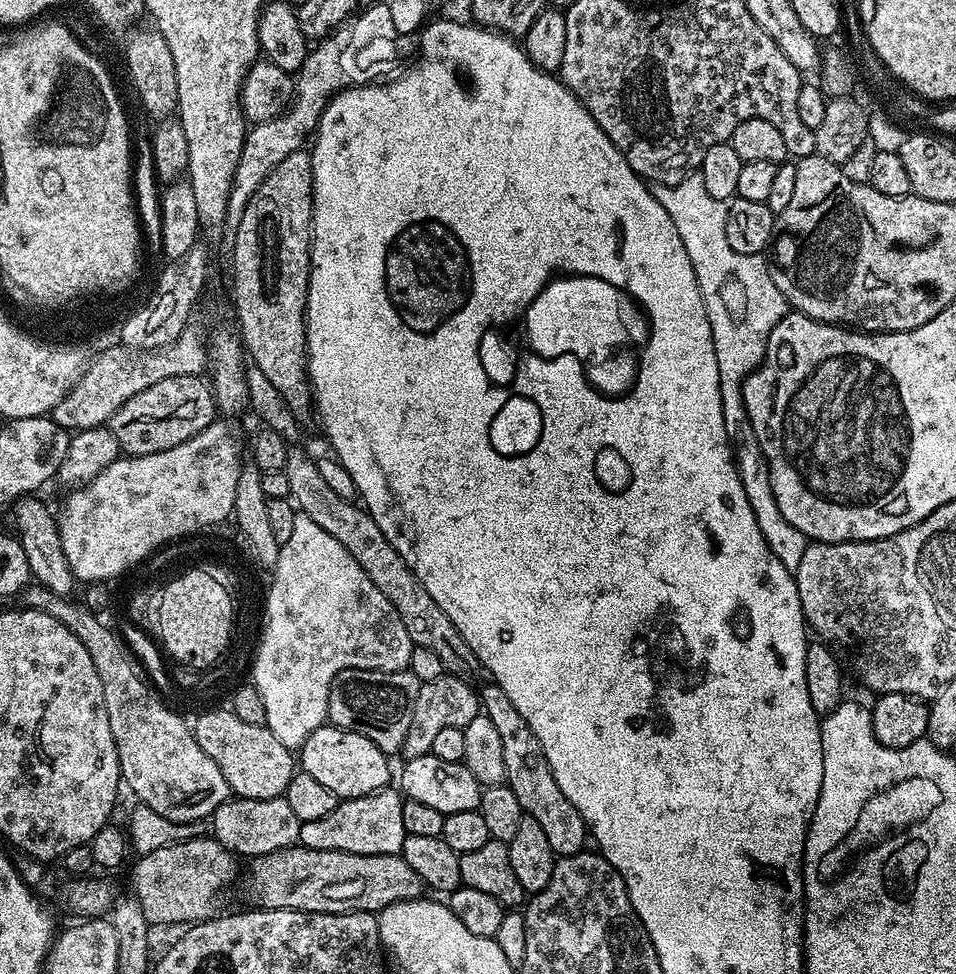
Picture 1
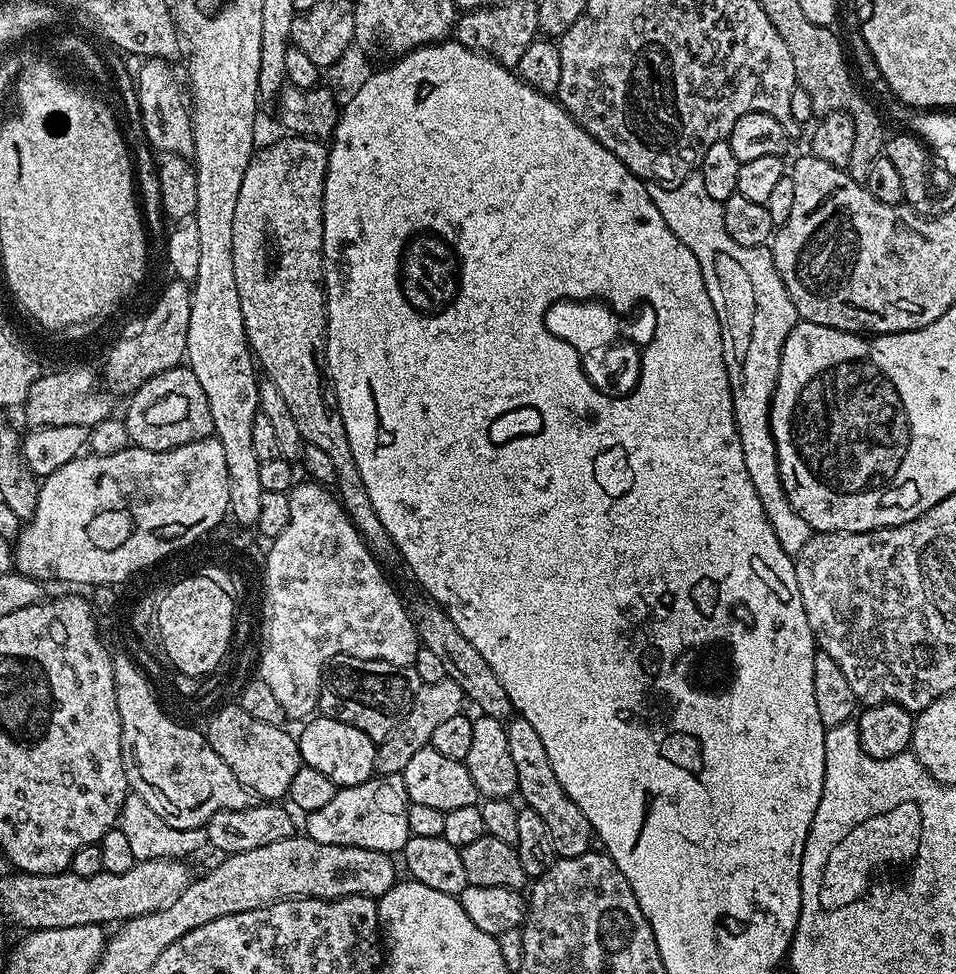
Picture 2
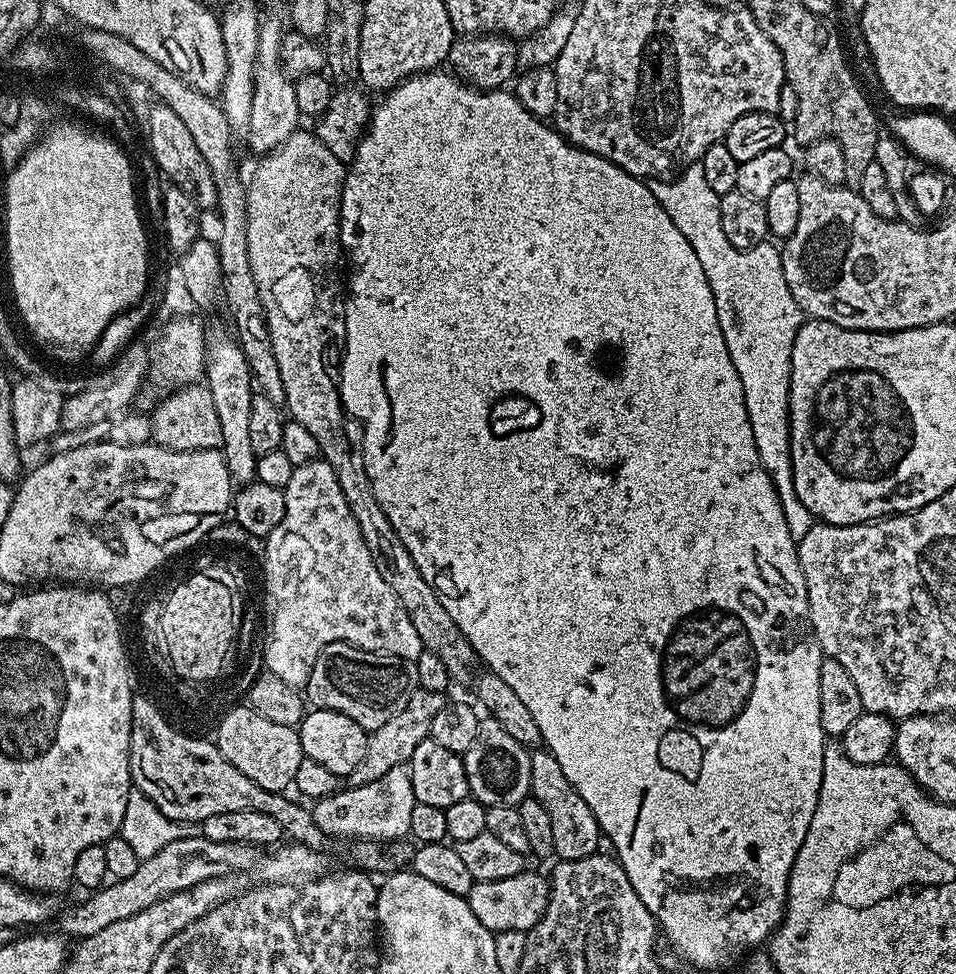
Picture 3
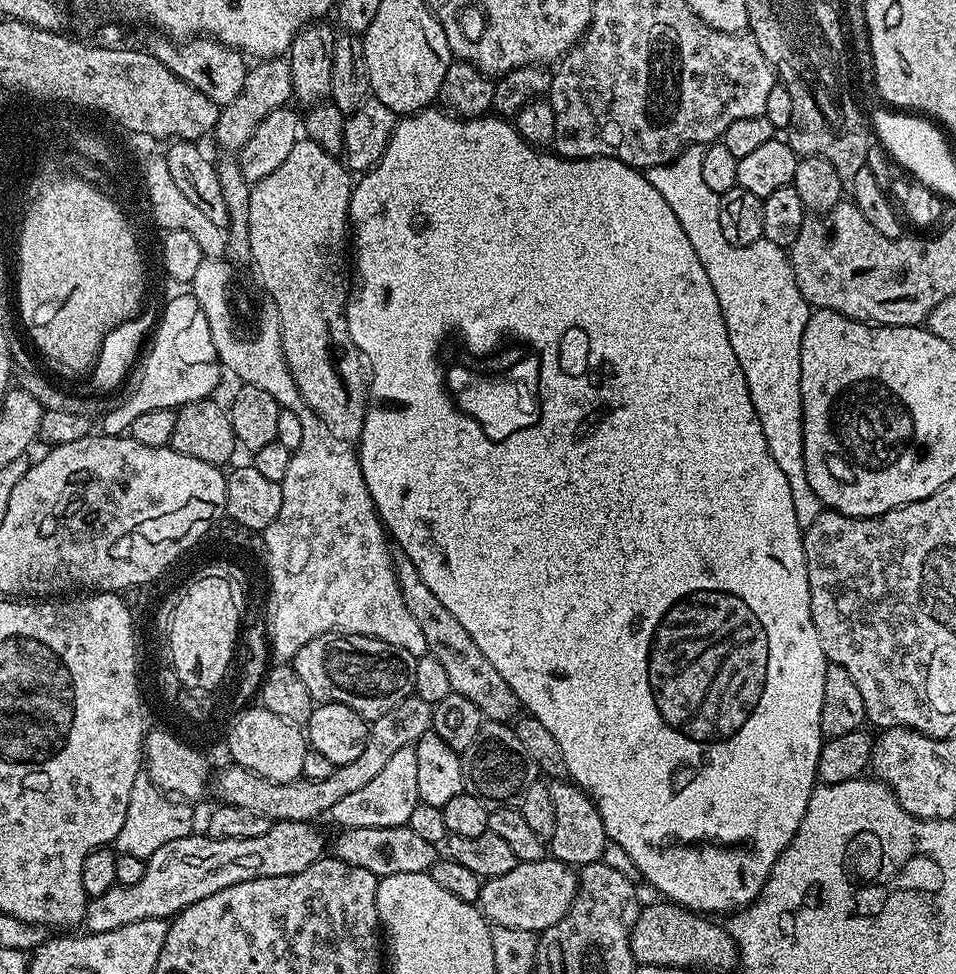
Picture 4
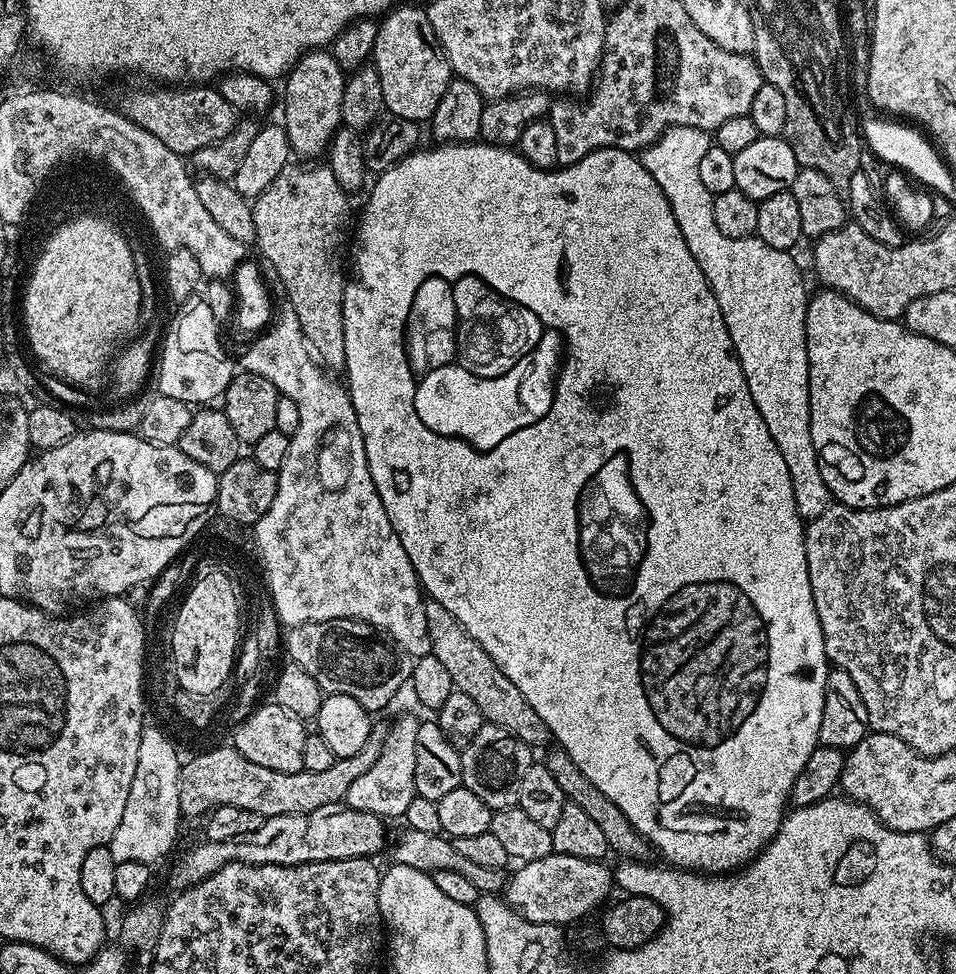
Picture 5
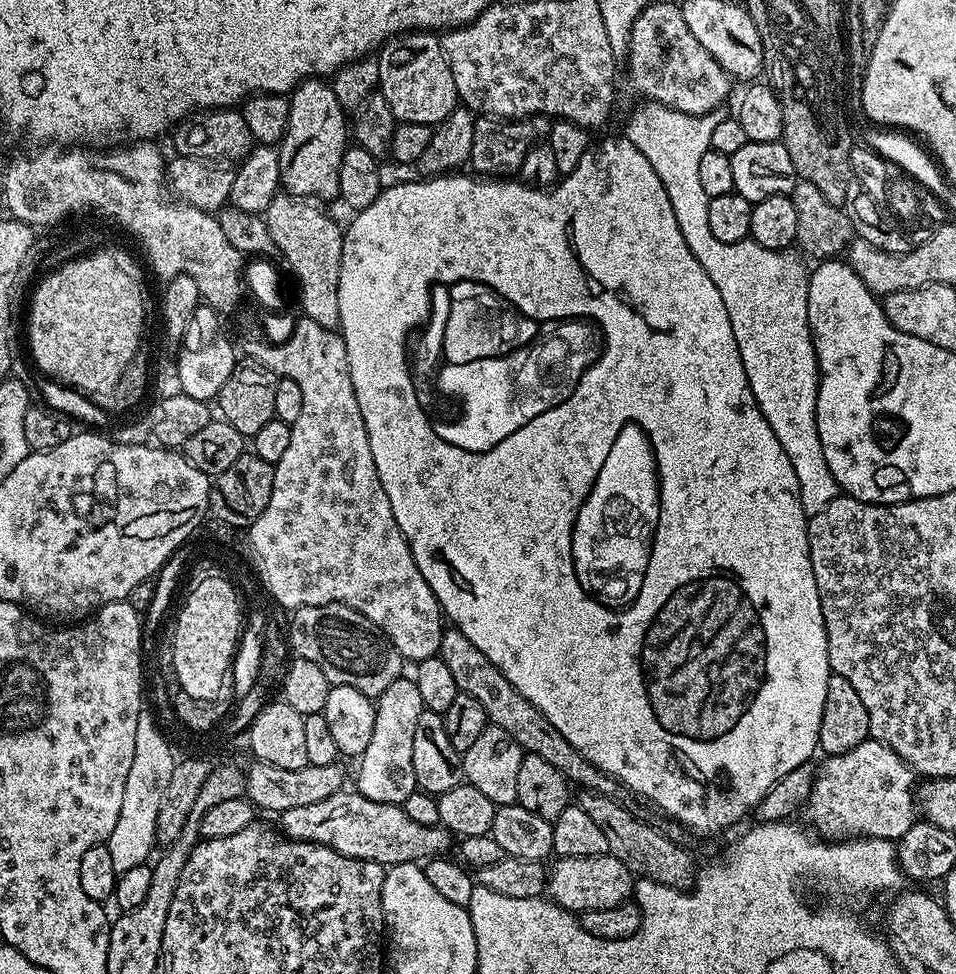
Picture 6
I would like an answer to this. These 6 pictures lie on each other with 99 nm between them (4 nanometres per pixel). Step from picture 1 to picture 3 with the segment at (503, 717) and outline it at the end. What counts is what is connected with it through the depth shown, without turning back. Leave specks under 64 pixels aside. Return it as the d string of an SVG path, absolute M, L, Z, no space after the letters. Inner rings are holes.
M540 746L532 752L530 758L531 799L542 802L546 814L550 817L550 827L554 833L554 853L560 860L577 860L597 855L596 848L602 844L602 833L594 818L594 810L586 806L586 801L574 786L570 786L566 774L562 774L562 766L558 766L558 758L547 748Z

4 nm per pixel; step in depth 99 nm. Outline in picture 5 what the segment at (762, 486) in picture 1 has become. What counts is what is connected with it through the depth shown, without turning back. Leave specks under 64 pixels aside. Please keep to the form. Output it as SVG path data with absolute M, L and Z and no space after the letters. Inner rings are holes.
M674 126L667 128L649 148L643 149L642 159L644 171L662 186L662 194L666 194L666 202L670 202L670 210L674 210L674 218L678 222L678 230L682 230L682 238L686 238L686 246L690 246L690 254L702 266L702 274L706 274L706 282L712 287L714 298L722 310L722 318L726 322L726 330L730 330L730 342L740 359L742 374L746 374L746 386L750 386L750 398L754 398L754 406L762 414L762 422L766 422L766 430L770 430L770 438L778 442L778 450L782 450L782 458L786 462L786 470L790 470L790 486L794 486L794 502L798 506L801 520L807 522L818 518L818 514L826 514L833 504L833 498L826 482L822 482L822 470L818 470L818 454L814 450L814 442L810 438L810 394L808 393L808 355L806 354L806 310L810 299L809 289L804 289L804 276L796 265L792 252L774 250L774 246L766 246L759 236L746 238L726 238L722 230L714 223L713 194L706 190L702 182L699 167L706 150L714 146L714 140L705 129L694 126Z

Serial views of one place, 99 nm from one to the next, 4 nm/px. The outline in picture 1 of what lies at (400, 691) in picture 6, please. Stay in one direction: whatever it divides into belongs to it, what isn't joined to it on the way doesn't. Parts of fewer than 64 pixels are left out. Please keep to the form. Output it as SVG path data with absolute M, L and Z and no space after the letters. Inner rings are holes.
M389 786L358 798L340 800L326 818L306 822L300 826L300 844L314 850L338 850L350 854L397 855L405 838L402 826L402 806L405 797L395 787Z

